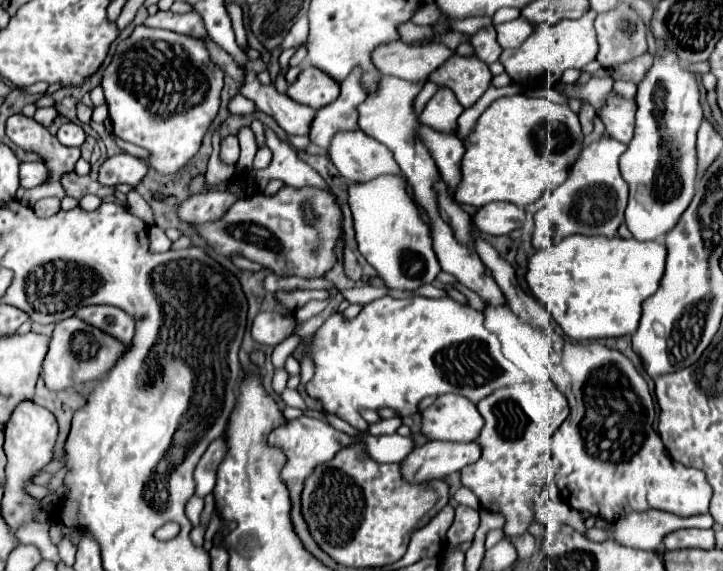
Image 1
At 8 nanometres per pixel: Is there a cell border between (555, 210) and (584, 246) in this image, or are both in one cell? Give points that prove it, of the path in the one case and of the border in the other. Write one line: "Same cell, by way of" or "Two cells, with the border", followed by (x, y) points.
Two cells, with the border (556, 242), (564, 239), (564, 237), (569, 237), (570, 235), (577, 234), (585, 235), (588, 237), (601, 236)

